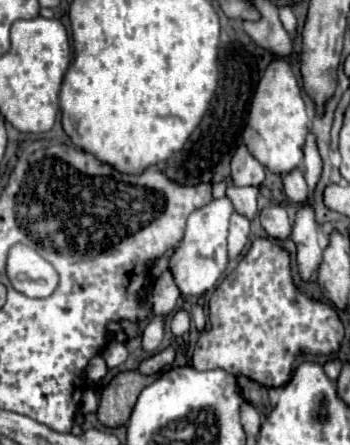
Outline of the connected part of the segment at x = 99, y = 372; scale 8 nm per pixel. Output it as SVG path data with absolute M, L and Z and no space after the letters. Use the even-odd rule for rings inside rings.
M97 354L97 356L89 362L89 366L87 366L85 372L87 372L87 380L89 380L89 384L97 384L97 382L107 374L107 364L105 364L103 356Z

